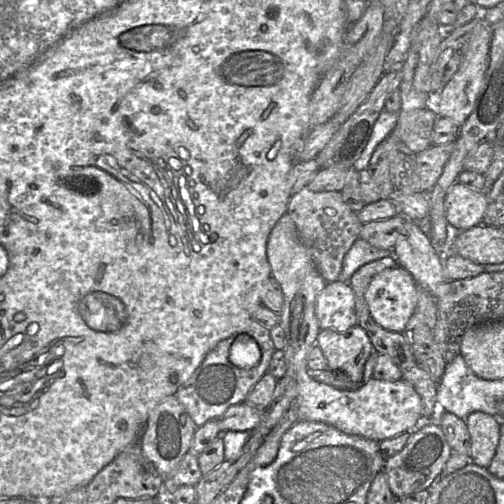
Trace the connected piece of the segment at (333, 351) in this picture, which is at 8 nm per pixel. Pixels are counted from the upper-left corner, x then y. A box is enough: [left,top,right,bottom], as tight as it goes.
[316,325,373,381]

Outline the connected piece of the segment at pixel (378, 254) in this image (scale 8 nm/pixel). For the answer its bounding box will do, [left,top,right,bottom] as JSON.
[339,238,394,283]

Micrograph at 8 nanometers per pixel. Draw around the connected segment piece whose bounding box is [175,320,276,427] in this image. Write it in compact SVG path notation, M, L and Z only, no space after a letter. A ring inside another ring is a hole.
M252 320L246 327L220 341L209 351L193 375L175 394L196 427L202 426L209 420L219 419L230 406L245 402L252 387L268 371L268 366L275 350L270 337L270 329L256 320ZM242 334L248 334L254 338L261 350L259 363L251 369L240 369L229 360L231 344Z

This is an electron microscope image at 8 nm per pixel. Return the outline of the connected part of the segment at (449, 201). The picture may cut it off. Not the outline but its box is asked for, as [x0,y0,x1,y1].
[444,182,487,231]

